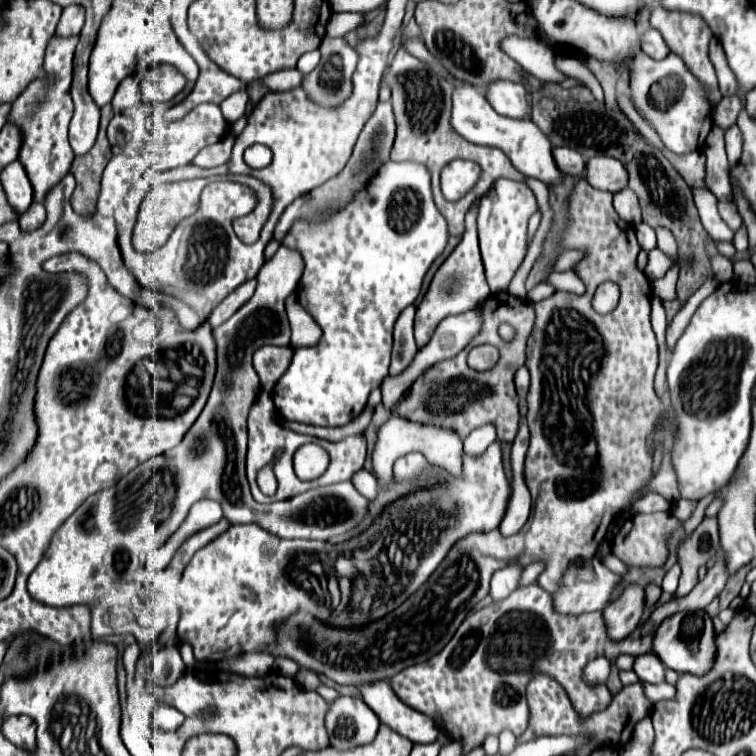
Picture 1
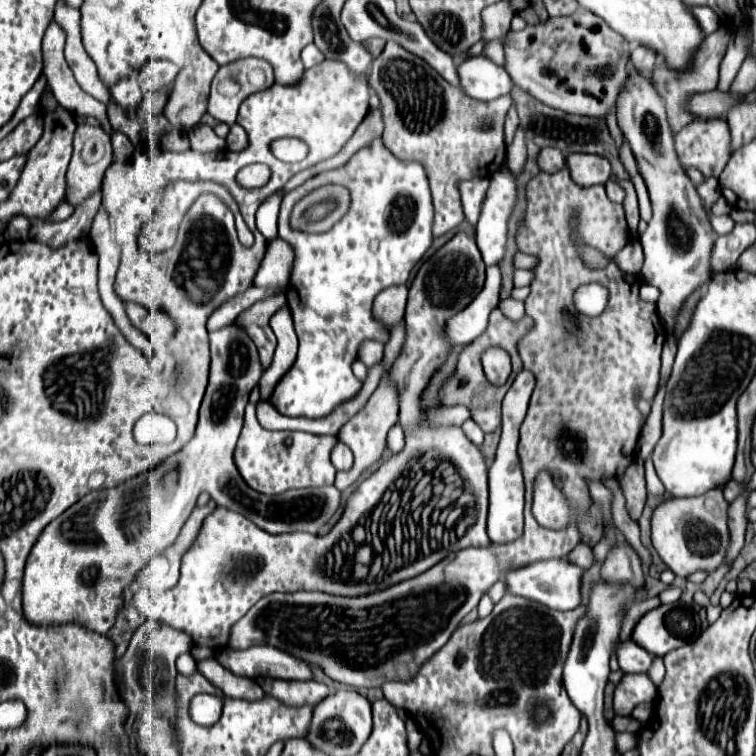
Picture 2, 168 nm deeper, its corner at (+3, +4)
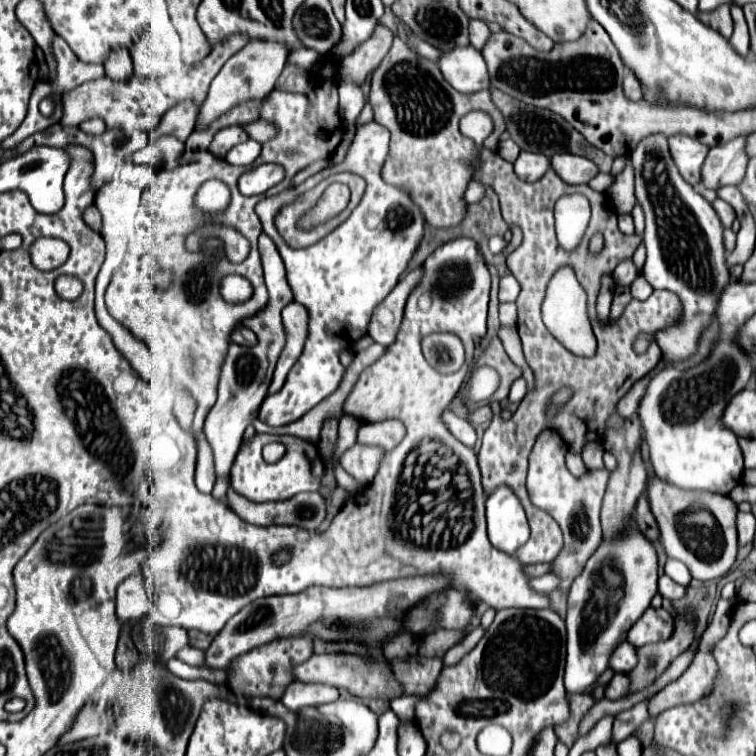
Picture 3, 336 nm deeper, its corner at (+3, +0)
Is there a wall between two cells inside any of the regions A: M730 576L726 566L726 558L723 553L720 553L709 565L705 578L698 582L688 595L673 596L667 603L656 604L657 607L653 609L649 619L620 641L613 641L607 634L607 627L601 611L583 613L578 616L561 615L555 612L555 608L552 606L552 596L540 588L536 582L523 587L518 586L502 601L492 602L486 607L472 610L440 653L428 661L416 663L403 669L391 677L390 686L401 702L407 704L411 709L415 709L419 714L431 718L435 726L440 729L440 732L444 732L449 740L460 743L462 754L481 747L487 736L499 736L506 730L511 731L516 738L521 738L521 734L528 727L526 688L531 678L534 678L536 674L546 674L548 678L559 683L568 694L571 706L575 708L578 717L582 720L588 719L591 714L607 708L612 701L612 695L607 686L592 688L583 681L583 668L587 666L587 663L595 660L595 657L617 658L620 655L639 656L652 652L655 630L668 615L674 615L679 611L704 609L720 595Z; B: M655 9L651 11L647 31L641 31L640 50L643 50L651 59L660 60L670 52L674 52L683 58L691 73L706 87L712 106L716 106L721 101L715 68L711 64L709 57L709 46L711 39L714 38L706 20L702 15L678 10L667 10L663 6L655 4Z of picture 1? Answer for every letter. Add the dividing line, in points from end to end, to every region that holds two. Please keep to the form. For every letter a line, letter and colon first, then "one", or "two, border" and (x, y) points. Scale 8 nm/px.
A: one
B: two, border (648, 27), (653, 27), (656, 30), (670, 51)

